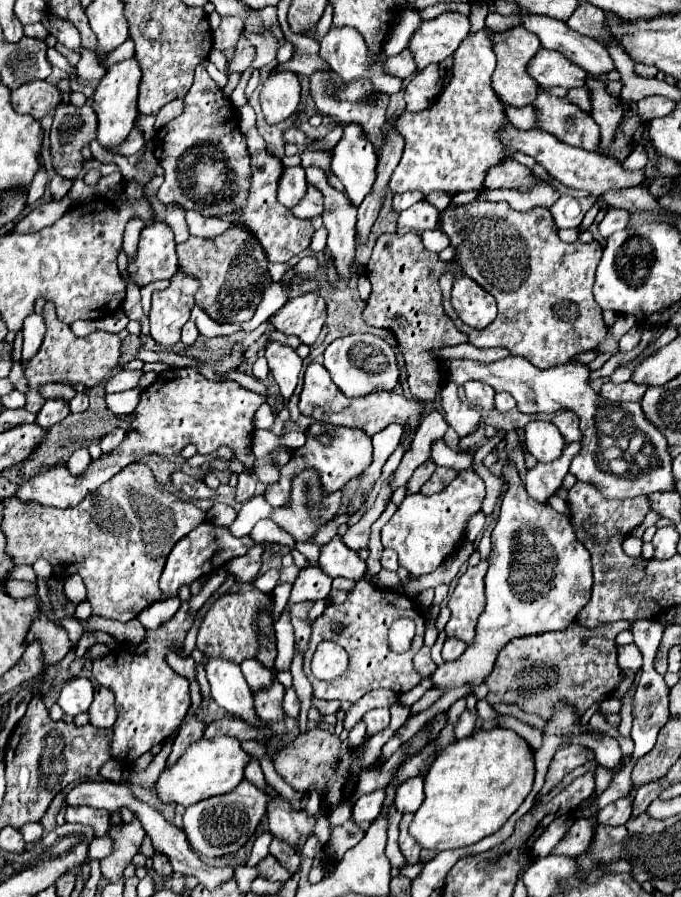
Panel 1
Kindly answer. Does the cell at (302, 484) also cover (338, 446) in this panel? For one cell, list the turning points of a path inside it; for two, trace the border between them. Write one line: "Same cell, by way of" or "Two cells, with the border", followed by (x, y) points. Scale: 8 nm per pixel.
Two cells, with the border (290, 505), (293, 479), (306, 470), (317, 472), (322, 490), (326, 494), (342, 490)

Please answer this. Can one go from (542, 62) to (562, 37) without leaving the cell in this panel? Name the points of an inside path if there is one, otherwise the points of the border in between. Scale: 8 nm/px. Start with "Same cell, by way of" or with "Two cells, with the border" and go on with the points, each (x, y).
Two cells, with the border (542, 48), (559, 51), (559, 53), (562, 53), (567, 59), (575, 63), (577, 67), (581, 67), (587, 75)

